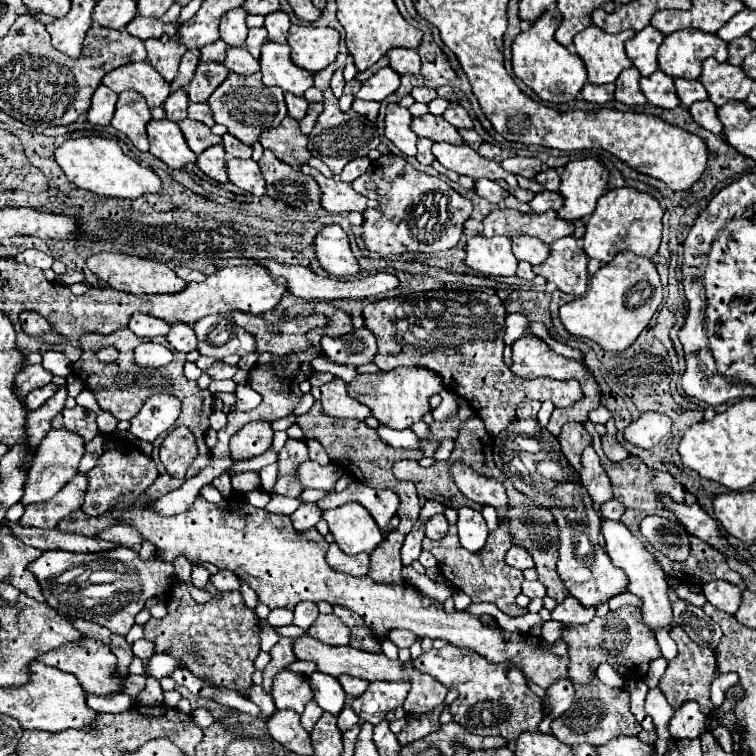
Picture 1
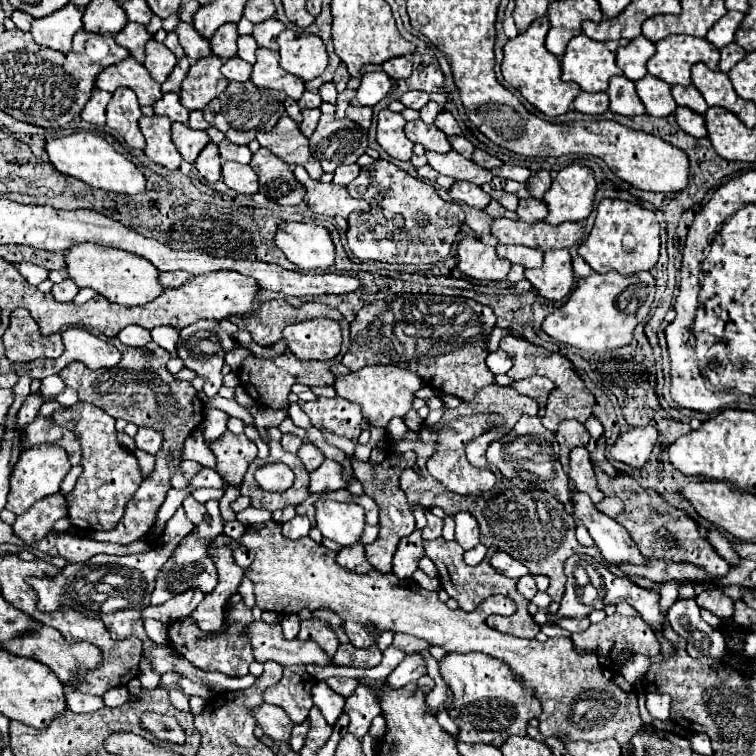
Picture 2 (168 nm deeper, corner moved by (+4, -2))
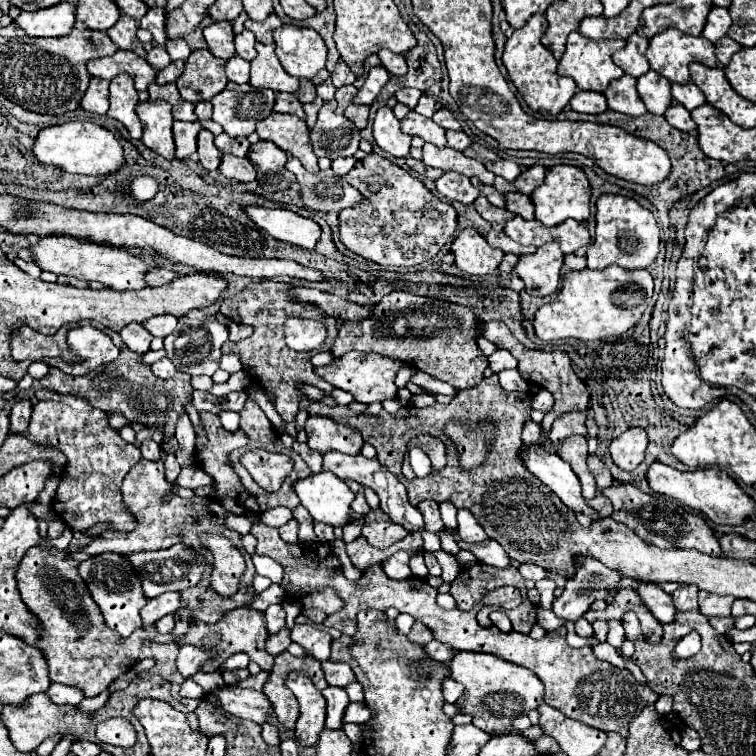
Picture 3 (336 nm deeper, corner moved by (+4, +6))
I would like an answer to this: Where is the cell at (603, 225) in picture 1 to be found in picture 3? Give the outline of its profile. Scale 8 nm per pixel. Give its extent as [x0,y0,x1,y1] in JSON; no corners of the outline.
[587,194,659,270]

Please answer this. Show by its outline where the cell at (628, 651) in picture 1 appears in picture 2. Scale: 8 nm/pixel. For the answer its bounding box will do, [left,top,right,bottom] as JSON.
[571,602,661,660]

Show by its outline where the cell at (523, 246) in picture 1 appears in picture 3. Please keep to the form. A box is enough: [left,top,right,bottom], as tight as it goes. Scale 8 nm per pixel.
[485,228,537,256]

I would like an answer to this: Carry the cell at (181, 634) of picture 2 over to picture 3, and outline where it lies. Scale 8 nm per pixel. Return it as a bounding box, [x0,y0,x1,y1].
[175,646,211,678]

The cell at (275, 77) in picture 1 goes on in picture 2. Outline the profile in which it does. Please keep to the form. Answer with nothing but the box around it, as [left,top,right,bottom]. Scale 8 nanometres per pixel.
[251,48,305,100]

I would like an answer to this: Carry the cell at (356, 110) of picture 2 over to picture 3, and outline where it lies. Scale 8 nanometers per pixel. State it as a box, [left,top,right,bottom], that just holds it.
[345,104,369,130]

